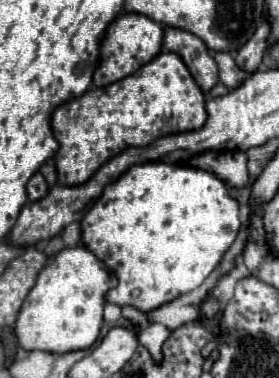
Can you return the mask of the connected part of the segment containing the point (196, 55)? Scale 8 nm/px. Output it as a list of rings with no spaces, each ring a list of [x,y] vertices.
[[[166,27],[164,47],[168,51],[176,53],[184,61],[184,65],[192,73],[196,85],[200,85],[200,89],[204,93],[208,93],[218,83],[216,61],[210,57],[208,47],[204,45],[204,41],[200,37],[188,33],[184,29]]]

